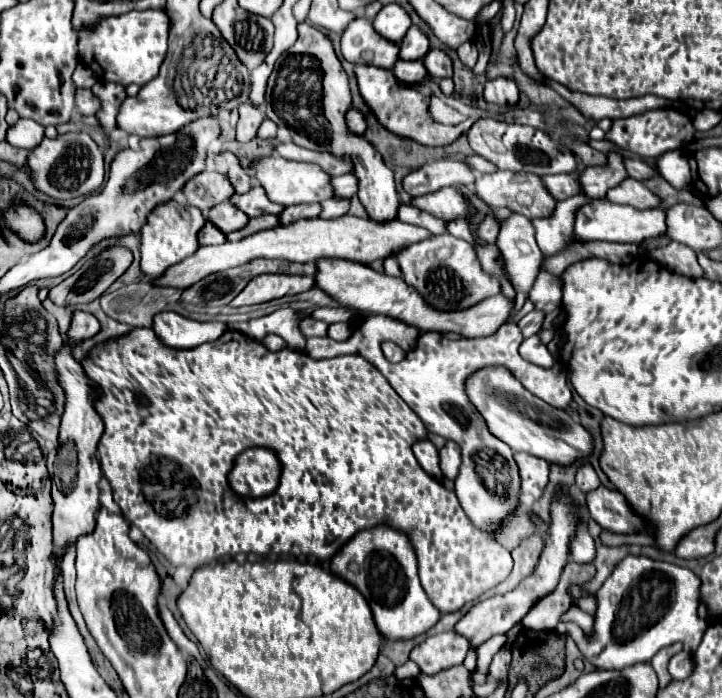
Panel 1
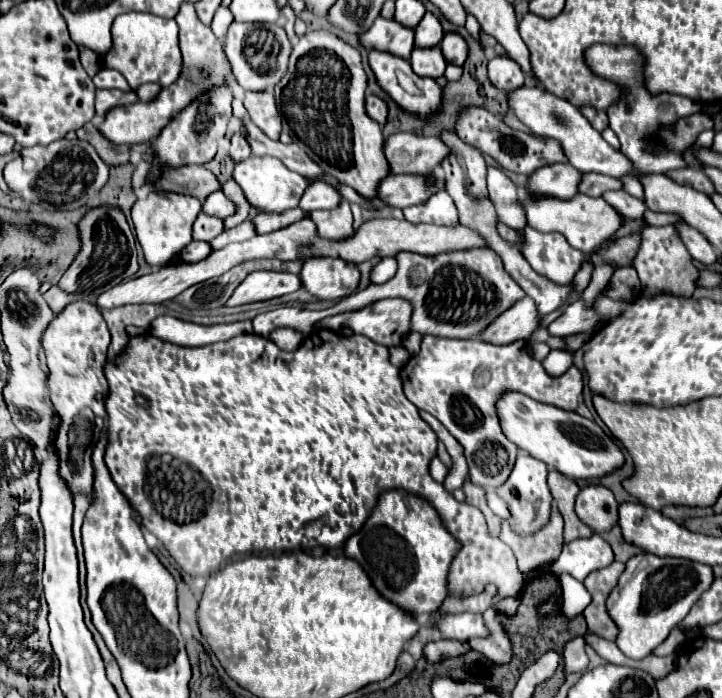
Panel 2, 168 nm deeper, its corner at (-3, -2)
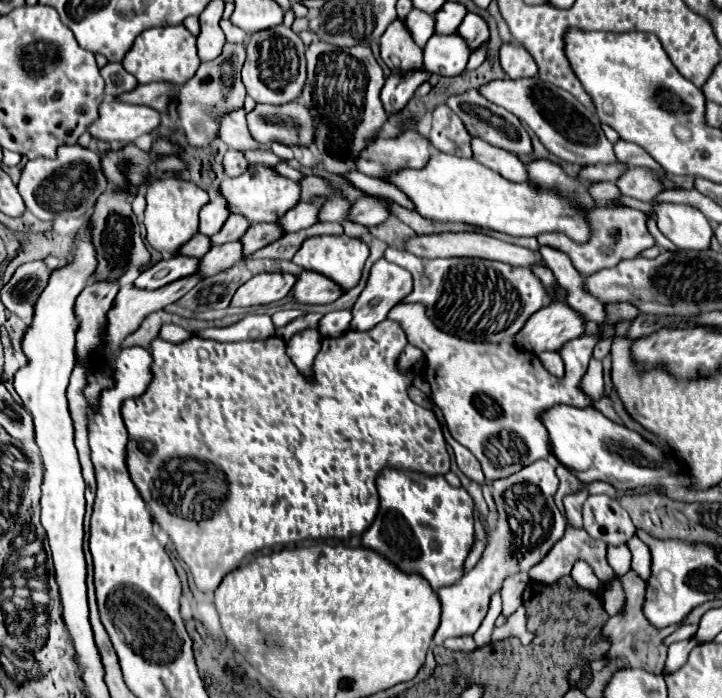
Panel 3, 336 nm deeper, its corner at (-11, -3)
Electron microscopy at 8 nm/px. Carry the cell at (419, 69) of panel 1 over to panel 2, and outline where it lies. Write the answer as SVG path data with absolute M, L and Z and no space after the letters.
M414 48L410 56L412 70L416 70L418 76L428 76L428 78L440 78L444 76L444 56L440 54L440 48Z

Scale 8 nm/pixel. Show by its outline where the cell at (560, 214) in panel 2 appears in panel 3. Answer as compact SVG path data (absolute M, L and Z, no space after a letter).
M434 151L422 169L398 169L382 177L382 181L398 187L414 203L414 211L430 221L466 223L520 237L540 235L544 231L562 231L580 243L588 239L588 225L580 215L580 205L564 203L556 193L536 191L528 181L512 183L474 159Z

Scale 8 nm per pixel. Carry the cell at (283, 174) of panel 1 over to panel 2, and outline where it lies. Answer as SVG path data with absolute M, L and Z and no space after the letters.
M250 156L236 164L234 180L244 190L248 202L252 206L262 208L264 212L282 212L286 208L296 208L302 194L310 186L310 180L300 176L298 172L288 170L278 158L264 158L264 156Z

